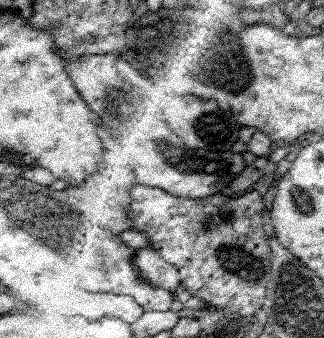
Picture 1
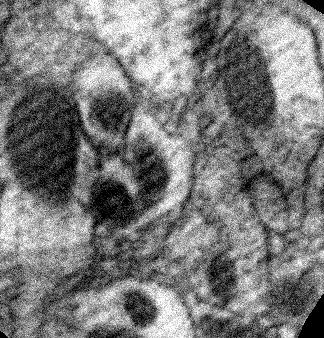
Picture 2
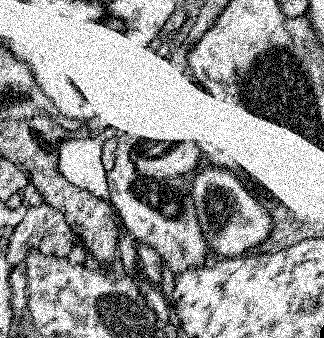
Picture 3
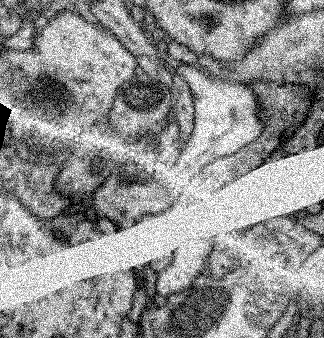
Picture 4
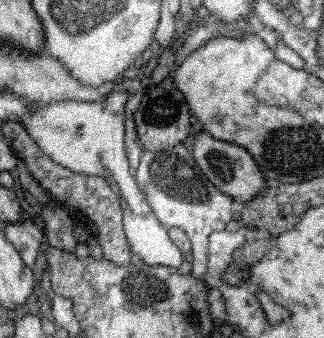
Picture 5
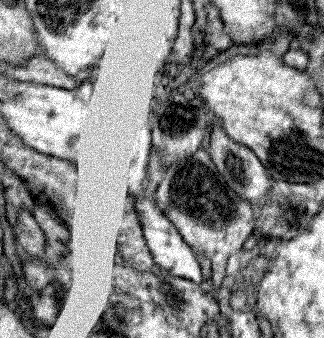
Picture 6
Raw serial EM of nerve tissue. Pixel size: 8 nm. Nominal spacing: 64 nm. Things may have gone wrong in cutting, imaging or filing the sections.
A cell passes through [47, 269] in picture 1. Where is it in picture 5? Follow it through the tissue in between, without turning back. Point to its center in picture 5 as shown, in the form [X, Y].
[140, 312]

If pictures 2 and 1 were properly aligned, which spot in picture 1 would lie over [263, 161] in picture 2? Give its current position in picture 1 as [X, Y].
[115, 251]

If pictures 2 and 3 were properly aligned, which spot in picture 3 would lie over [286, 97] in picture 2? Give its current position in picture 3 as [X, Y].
[93, 333]

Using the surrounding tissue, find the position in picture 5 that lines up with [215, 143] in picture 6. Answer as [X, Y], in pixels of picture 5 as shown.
[195, 139]

